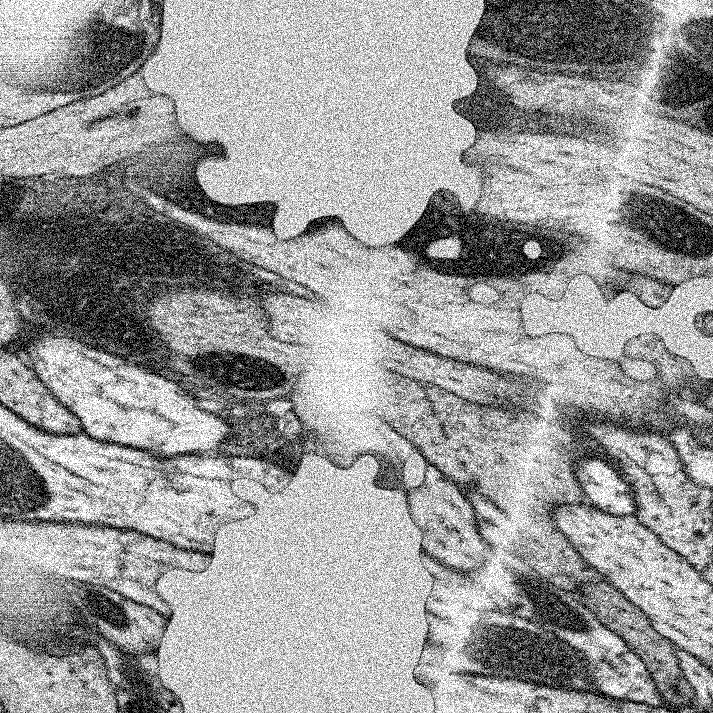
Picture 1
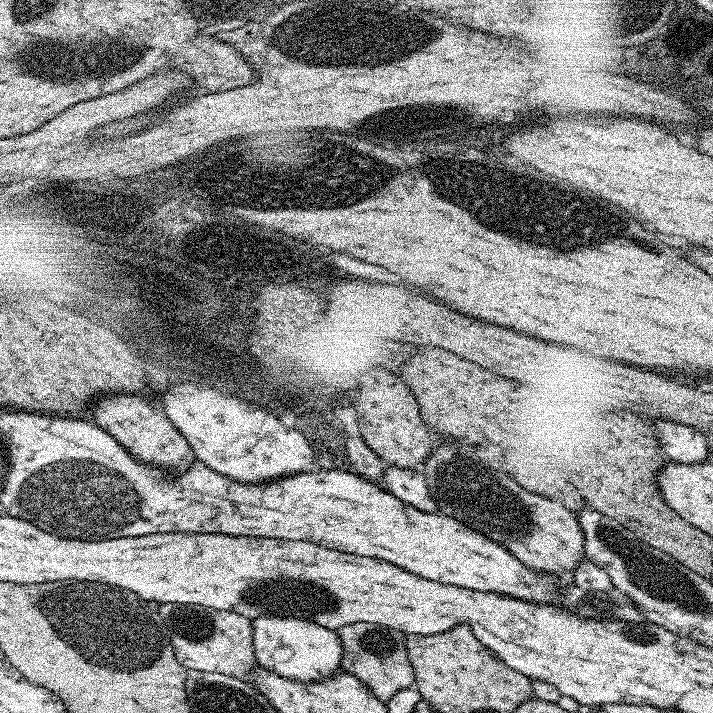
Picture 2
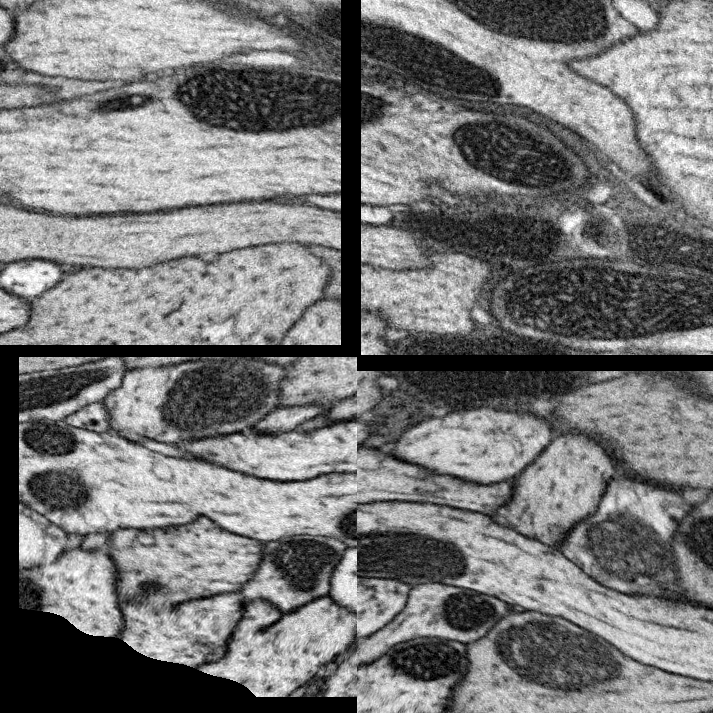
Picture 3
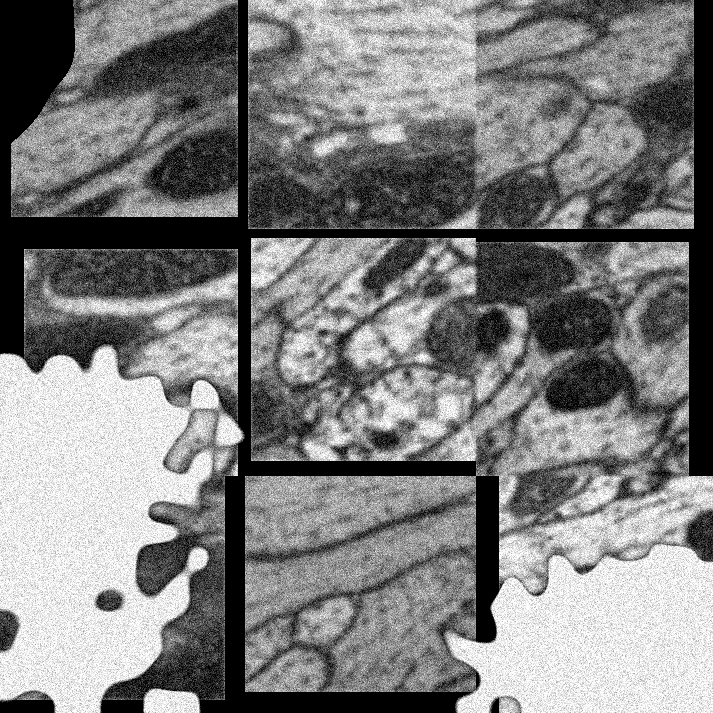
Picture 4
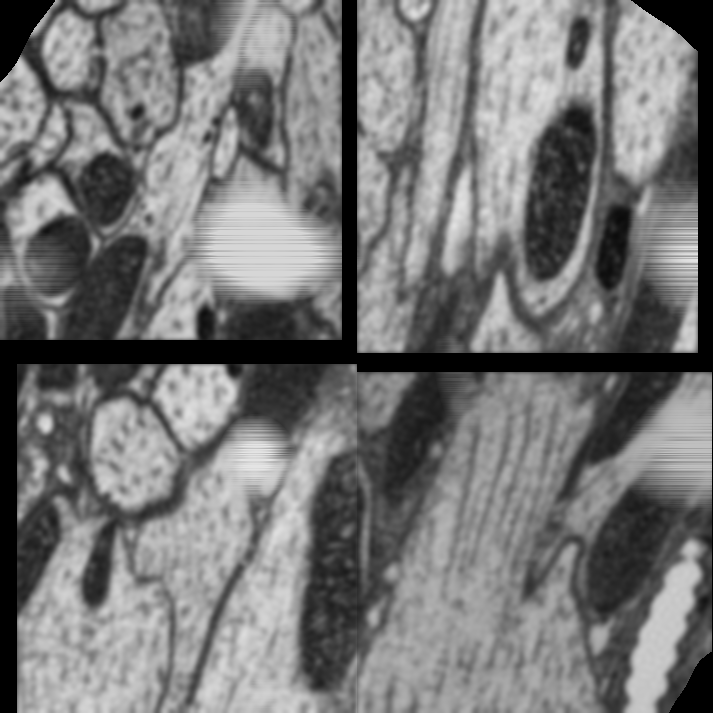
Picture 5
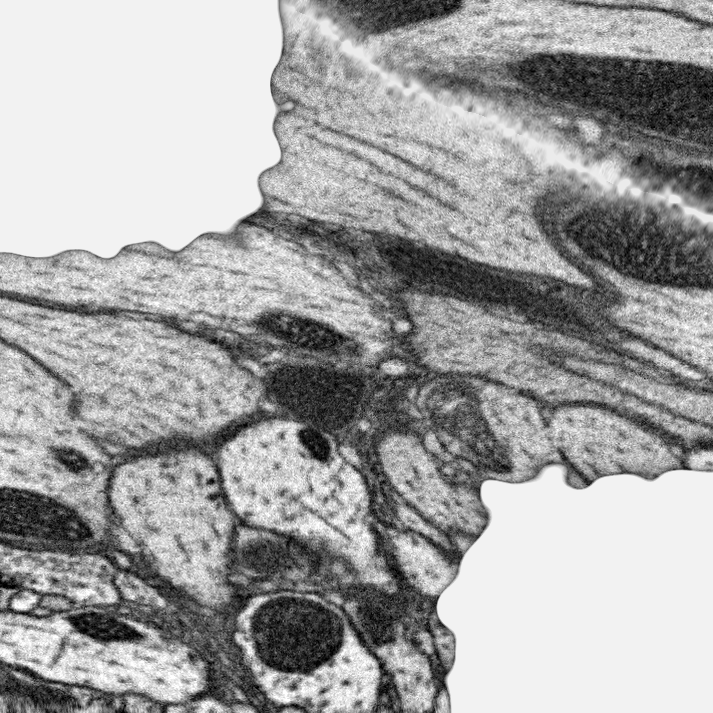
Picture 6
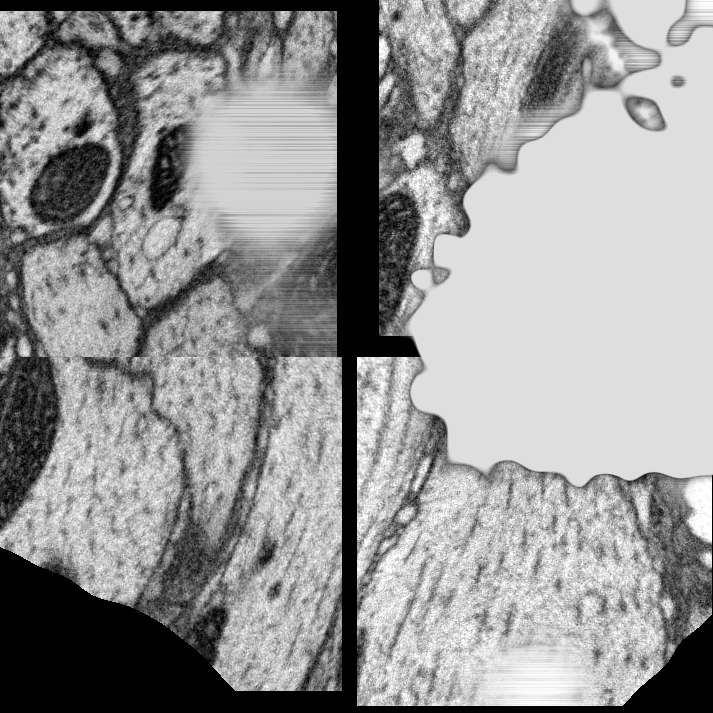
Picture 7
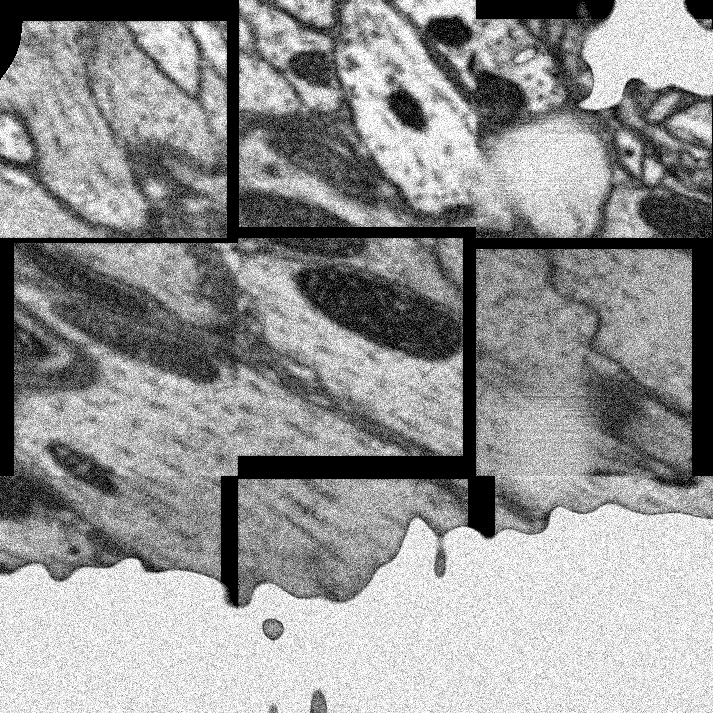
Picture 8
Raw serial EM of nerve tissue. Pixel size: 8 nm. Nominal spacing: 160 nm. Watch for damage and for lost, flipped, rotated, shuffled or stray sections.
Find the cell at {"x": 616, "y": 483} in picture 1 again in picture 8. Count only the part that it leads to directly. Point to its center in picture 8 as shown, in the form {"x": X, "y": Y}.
{"x": 4, "y": 134}

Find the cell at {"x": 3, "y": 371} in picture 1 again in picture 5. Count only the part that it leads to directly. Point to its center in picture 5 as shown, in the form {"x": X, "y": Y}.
{"x": 136, "y": 463}

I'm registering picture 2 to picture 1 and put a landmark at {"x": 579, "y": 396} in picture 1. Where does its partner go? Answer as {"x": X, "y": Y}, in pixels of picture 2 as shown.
{"x": 624, "y": 338}

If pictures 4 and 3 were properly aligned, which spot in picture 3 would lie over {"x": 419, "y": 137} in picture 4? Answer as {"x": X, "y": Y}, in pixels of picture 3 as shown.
{"x": 638, "y": 241}

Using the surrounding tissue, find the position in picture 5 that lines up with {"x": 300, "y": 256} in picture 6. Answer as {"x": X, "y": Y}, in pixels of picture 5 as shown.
{"x": 364, "y": 481}

